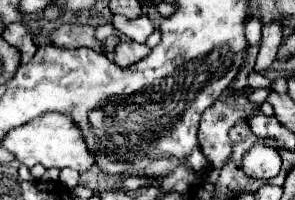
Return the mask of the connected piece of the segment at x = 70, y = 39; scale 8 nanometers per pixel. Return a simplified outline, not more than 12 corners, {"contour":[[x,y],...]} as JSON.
{"contour":[[62,25],[50,37],[58,47],[102,51],[90,25]]}

